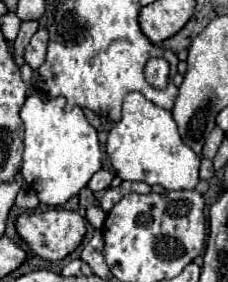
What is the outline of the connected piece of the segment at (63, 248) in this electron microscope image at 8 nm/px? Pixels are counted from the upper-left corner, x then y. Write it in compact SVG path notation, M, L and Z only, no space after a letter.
M49 207L43 211L33 211L33 213L21 213L17 217L17 233L21 237L23 243L27 243L27 247L37 255L43 257L47 261L59 261L65 259L69 253L73 253L77 249L77 245L83 241L85 237L85 219L81 217L79 211L69 211L63 207Z

